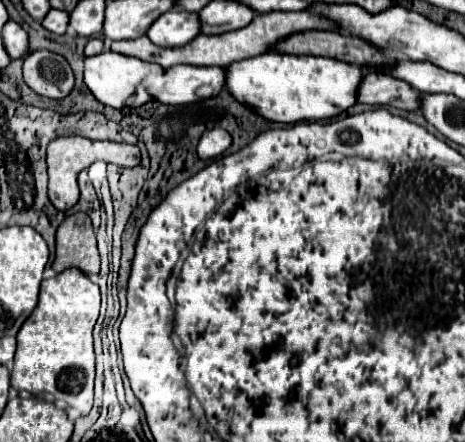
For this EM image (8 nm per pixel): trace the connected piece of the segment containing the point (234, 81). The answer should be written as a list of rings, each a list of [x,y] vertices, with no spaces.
[[[266,52],[230,64],[226,86],[238,102],[250,106],[266,120],[294,124],[302,120],[326,120],[346,112],[358,102],[358,86],[362,84],[362,78],[364,74],[358,66],[344,64],[336,58]]]

